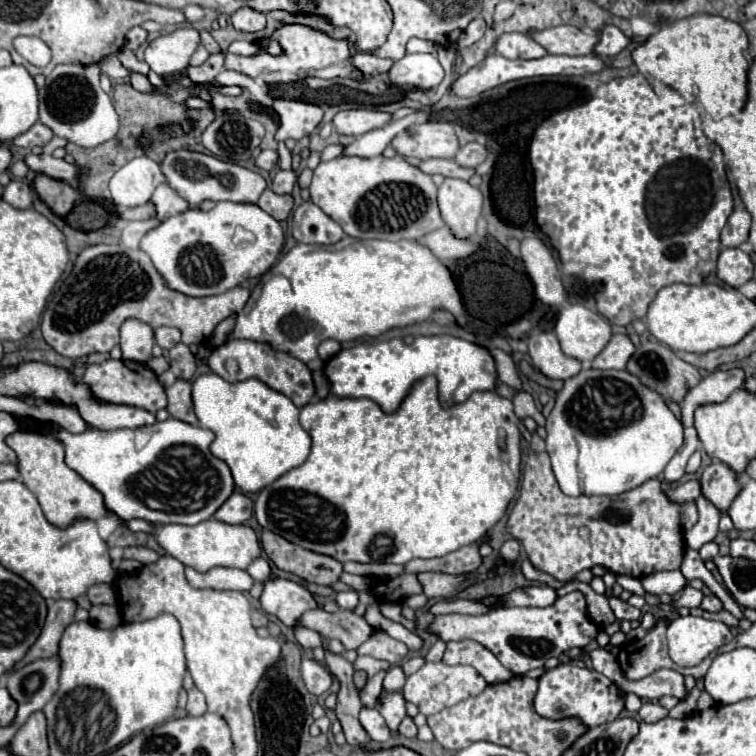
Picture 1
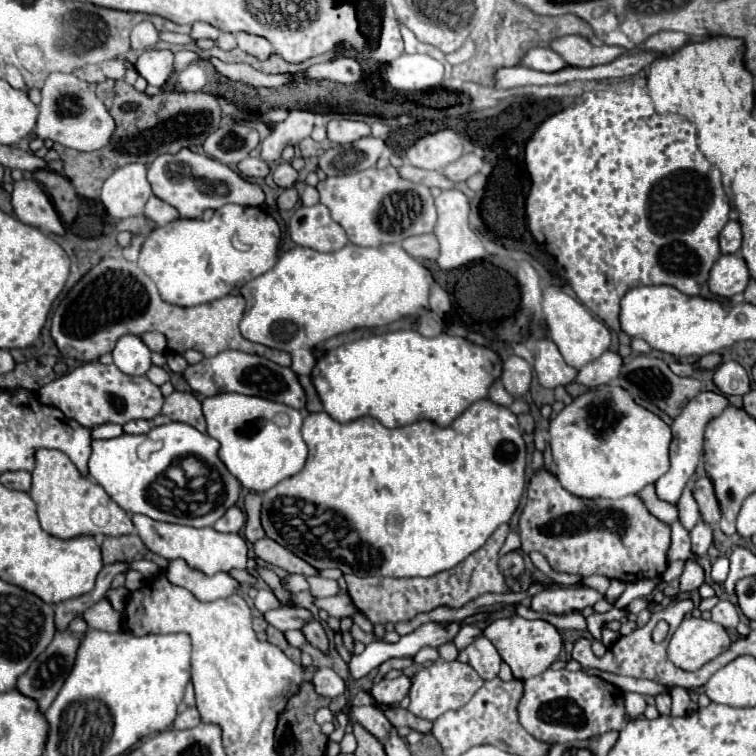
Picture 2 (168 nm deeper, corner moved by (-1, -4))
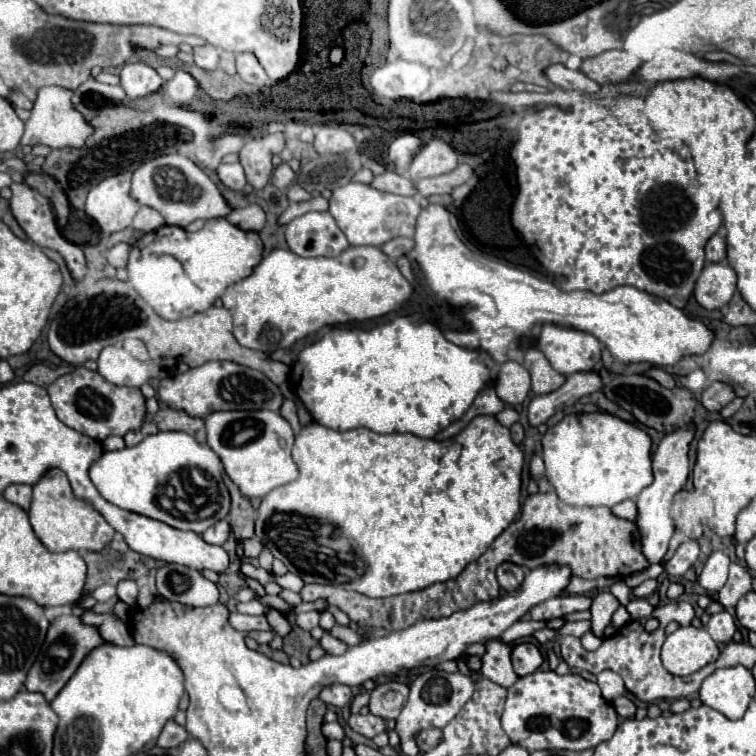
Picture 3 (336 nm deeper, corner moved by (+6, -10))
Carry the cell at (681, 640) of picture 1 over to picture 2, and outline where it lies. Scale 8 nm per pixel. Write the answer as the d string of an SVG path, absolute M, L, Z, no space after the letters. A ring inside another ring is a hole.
M687 618L671 636L667 654L681 670L699 670L709 660L717 658L731 646L727 630L713 620Z

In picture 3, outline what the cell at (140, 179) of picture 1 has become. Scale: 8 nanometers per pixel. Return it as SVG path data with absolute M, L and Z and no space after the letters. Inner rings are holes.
M130 172L114 174L94 186L86 200L86 214L100 224L104 232L120 232L132 224L140 204L130 194Z

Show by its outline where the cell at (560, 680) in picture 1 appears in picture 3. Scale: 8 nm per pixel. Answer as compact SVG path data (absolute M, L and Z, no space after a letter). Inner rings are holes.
M536 670L518 678L508 688L502 712L502 728L510 740L528 752L534 750L586 750L612 738L618 726L614 706L602 698L596 682L576 674L558 676L552 670Z

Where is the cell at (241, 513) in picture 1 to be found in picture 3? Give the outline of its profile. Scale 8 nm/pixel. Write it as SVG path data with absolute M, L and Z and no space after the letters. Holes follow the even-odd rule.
M220 520L216 522L212 528L208 528L202 538L208 542L208 544L224 544L230 536L230 524L226 520Z

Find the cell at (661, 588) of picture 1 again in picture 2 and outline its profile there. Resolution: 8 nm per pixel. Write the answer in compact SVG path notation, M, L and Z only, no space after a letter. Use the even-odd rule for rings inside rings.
M661 578L659 580L643 580L641 584L627 584L627 590L621 594L621 598L615 602L617 608L625 608L631 600L635 598L645 598L653 592L653 588L657 588L661 584Z

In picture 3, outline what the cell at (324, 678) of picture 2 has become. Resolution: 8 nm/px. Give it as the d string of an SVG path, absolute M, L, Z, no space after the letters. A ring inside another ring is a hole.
M330 684L330 686L324 686L322 692L318 694L318 698L326 704L332 704L332 706L344 706L352 700L352 688L344 686L344 684Z

